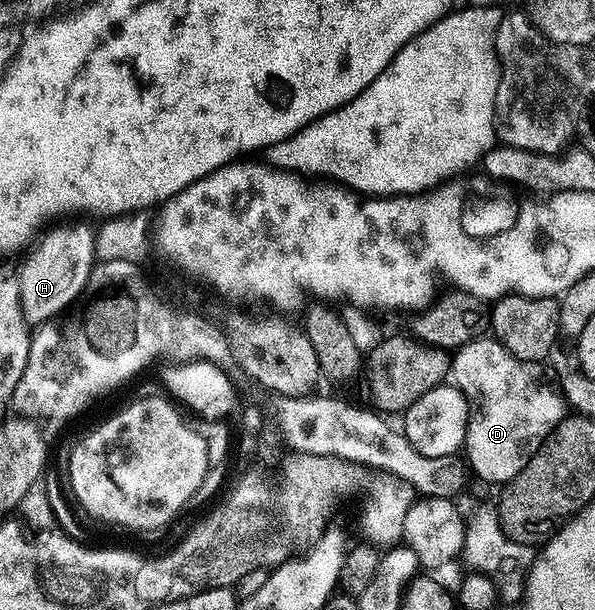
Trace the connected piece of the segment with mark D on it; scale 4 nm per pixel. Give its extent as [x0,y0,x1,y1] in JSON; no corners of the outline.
[449,338,563,486]

